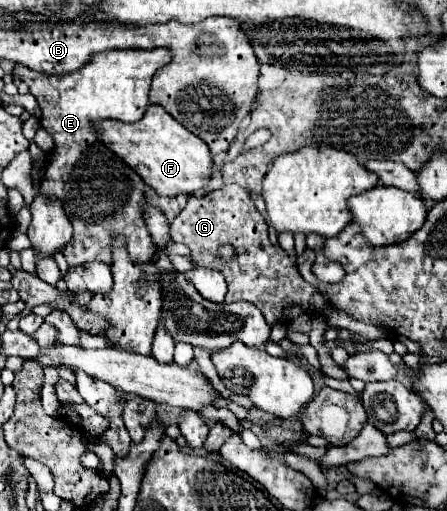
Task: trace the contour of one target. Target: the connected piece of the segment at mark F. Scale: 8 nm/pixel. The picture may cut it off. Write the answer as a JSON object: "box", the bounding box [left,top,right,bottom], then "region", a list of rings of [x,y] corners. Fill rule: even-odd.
{"box":[94,105,212,197],"region":[[[148,105],[142,121],[122,123],[106,119],[94,123],[94,129],[98,129],[98,139],[114,151],[116,157],[126,161],[126,165],[130,165],[144,179],[144,183],[162,197],[176,197],[178,193],[192,195],[210,181],[212,159],[208,145],[182,127],[160,105]]]}

